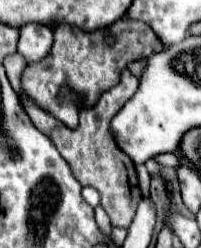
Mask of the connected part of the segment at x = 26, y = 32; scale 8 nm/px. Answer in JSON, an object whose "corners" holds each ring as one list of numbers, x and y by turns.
{"corners":[[27,23,21,27,21,37,17,51,29,61,41,61,53,45,53,27,49,25,37,25,37,23]]}

